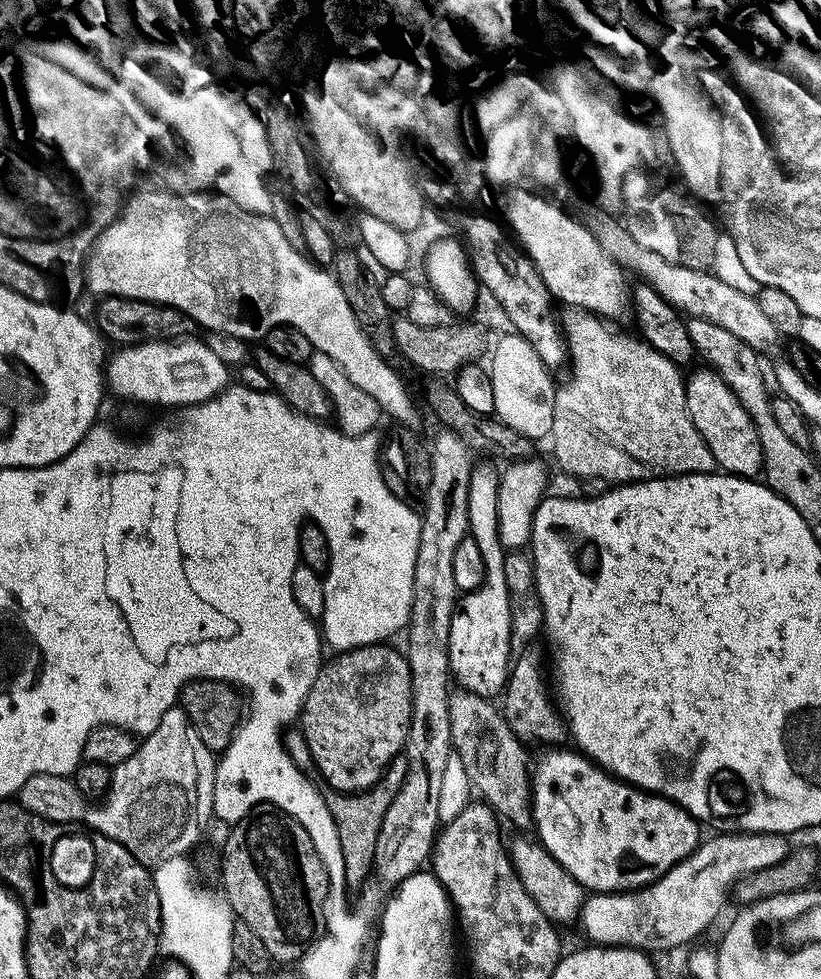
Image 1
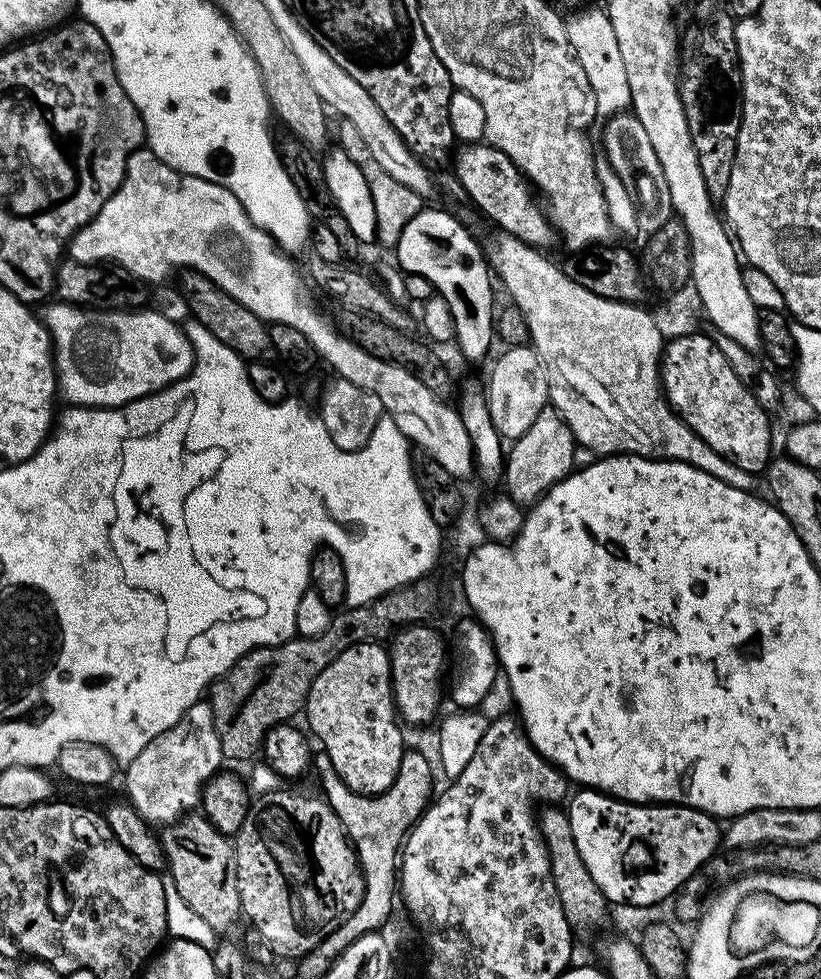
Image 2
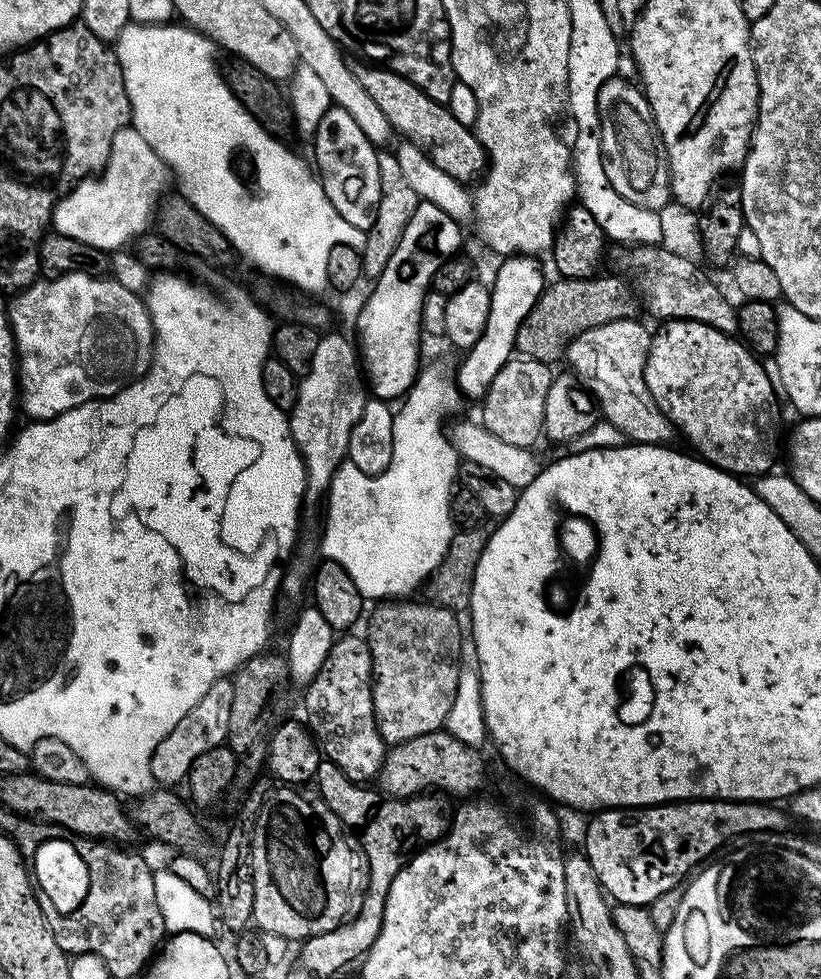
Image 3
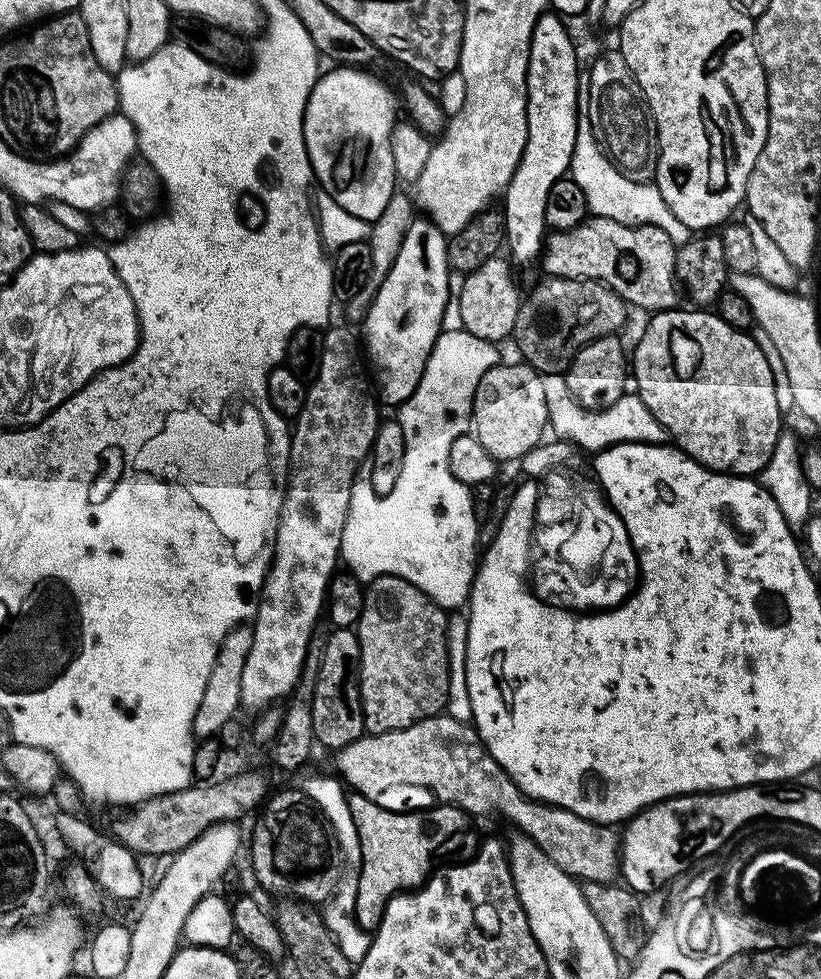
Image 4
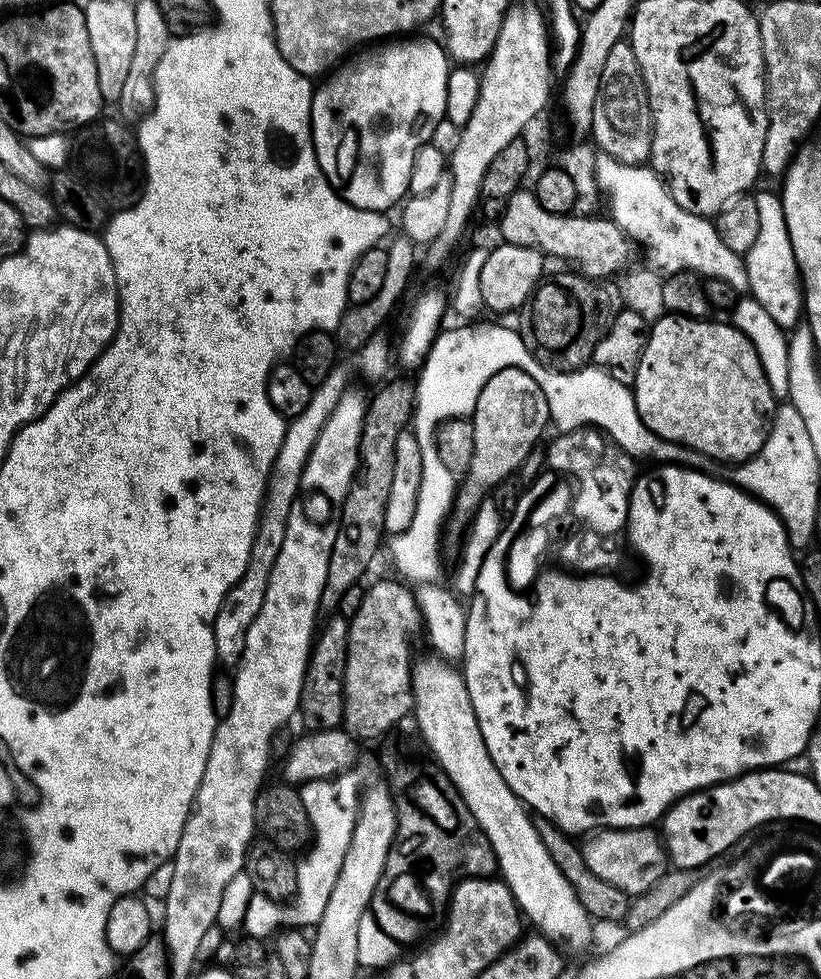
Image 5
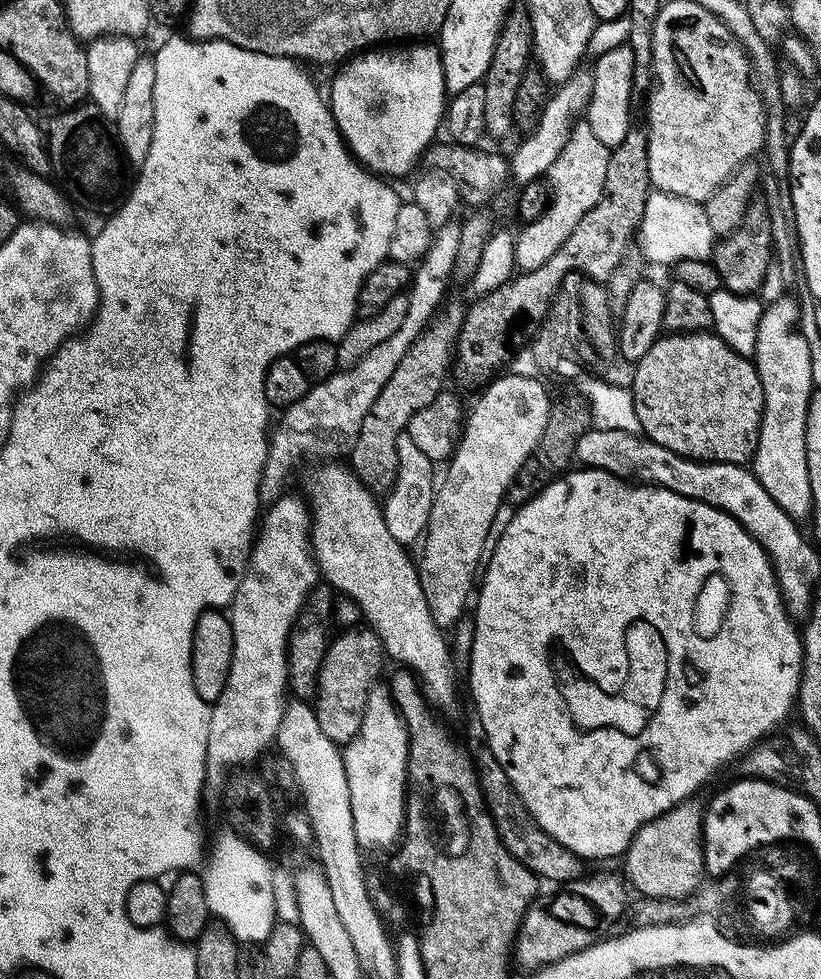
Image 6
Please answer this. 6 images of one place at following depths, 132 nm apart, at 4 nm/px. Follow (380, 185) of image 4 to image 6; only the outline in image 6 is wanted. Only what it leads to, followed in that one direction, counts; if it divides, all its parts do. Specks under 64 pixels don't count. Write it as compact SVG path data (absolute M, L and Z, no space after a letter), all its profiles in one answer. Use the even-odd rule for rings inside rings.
M408 42L403 46L380 46L375 50L364 50L359 54L353 55L339 65L338 71L340 71L340 73L332 80L330 111L332 113L332 121L336 124L336 129L339 130L340 136L344 140L344 145L346 145L348 151L355 156L358 164L363 164L369 172L381 178L406 175L416 163L421 163L422 157L425 155L429 145L437 139L436 131L438 131L439 128L441 131L442 121L446 116L446 93L444 91L443 70L439 52L431 43L428 45L428 42Z

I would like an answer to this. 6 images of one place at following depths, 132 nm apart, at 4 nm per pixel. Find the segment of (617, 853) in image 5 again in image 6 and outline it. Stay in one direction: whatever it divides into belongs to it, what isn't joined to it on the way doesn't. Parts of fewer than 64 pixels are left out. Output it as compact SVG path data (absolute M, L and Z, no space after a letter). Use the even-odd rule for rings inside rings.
M689 798L680 804L675 804L668 812L663 812L658 818L646 822L634 834L628 844L628 851L623 853L624 872L627 883L640 891L641 897L662 898L663 900L684 900L700 887L705 879L704 871L704 810L705 801L700 798Z

